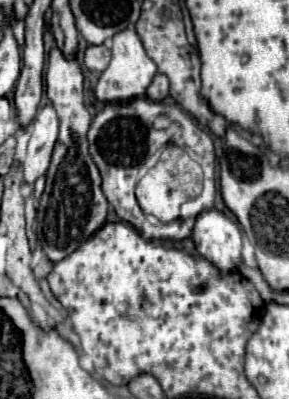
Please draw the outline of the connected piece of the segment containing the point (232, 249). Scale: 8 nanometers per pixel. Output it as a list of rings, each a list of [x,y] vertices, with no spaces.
[[[216,209],[204,211],[194,225],[192,239],[196,251],[220,271],[234,271],[238,267],[242,231],[234,219],[224,217],[224,213]]]

